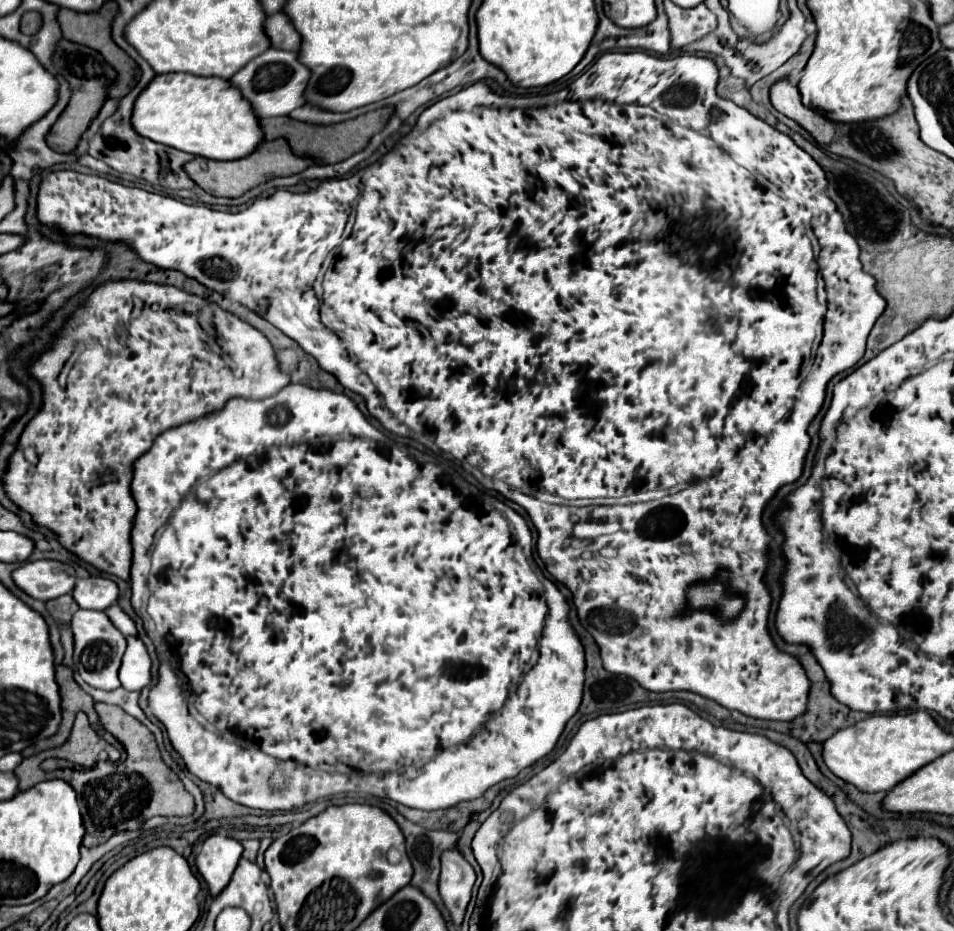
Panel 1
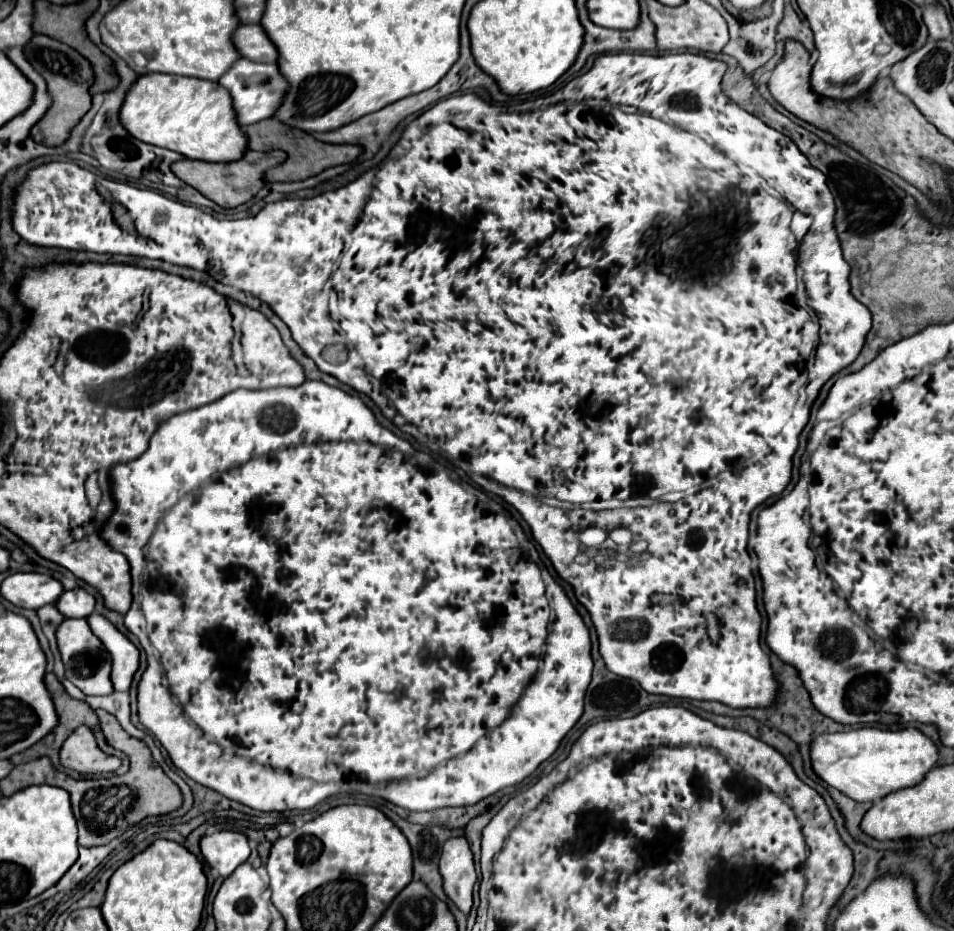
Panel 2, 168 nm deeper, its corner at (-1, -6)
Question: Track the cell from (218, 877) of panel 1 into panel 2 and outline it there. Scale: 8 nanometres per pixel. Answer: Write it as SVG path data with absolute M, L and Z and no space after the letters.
M220 830L220 832L204 836L200 840L200 848L202 848L202 854L206 860L218 860L216 870L224 878L228 874L232 874L236 870L236 866L246 862L246 858L250 856L248 838L244 834L232 832L232 830Z

